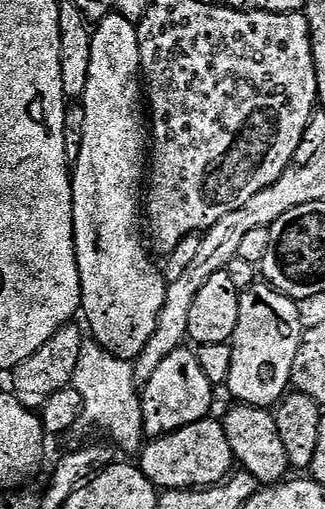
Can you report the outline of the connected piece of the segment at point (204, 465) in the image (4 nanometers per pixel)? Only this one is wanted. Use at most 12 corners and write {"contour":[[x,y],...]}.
{"contour":[[208,417],[152,438],[137,466],[156,489],[222,483],[236,462]]}

